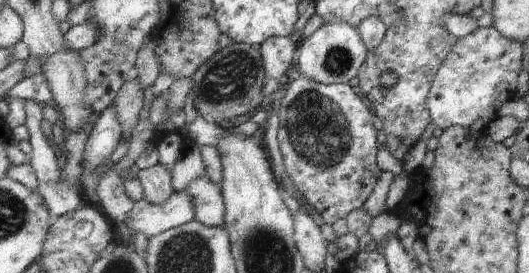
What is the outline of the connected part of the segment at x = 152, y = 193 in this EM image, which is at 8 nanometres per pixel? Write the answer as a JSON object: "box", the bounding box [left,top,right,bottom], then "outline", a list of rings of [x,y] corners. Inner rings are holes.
{"box":[137,164,174,205],"outline":[[[159,164],[141,168],[137,174],[142,186],[142,195],[151,204],[162,205],[174,192],[171,185],[174,174]]]}

